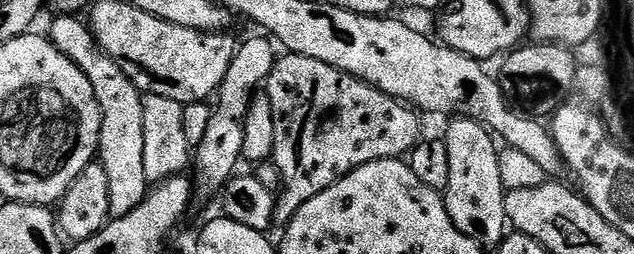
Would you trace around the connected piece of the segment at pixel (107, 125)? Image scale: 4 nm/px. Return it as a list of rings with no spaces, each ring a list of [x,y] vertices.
[[[56,16],[50,37],[54,45],[71,60],[90,80],[100,109],[100,149],[98,161],[106,172],[110,184],[110,210],[112,218],[126,216],[140,206],[148,196],[150,183],[143,164],[143,122],[141,93],[134,83],[101,50],[91,29],[79,17]]]

